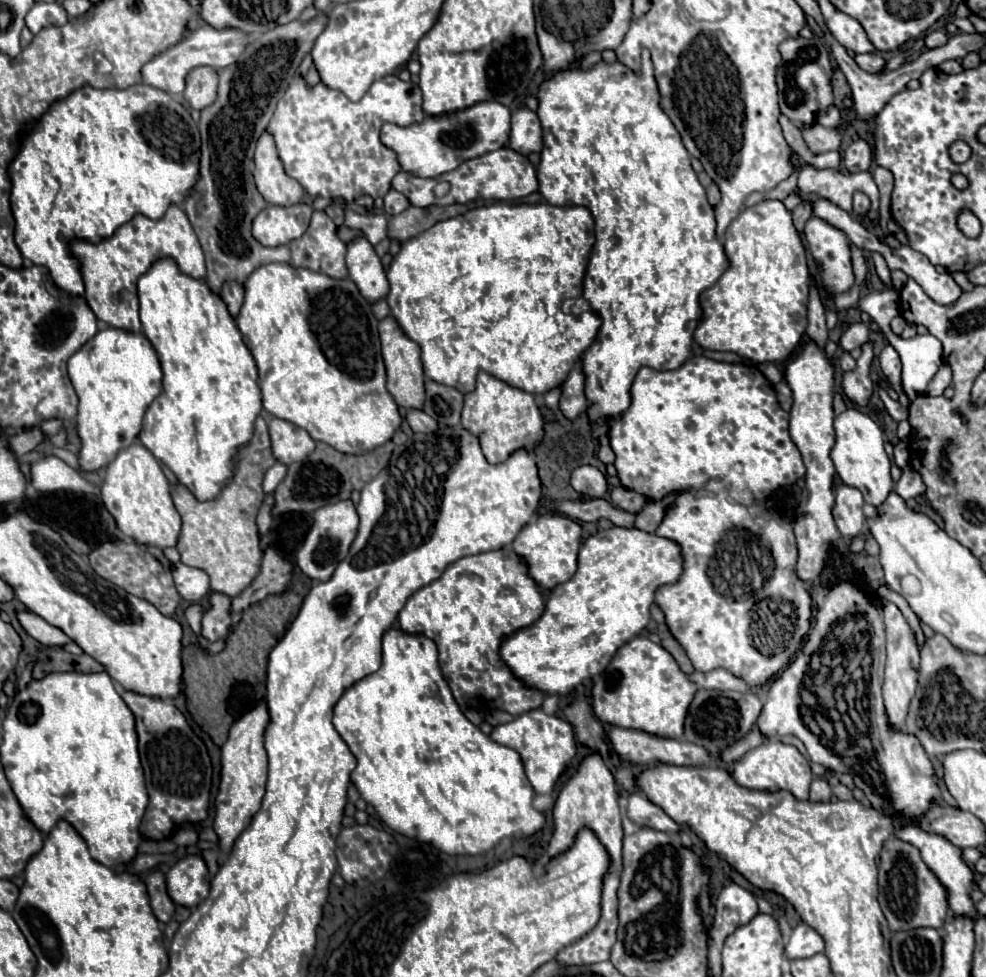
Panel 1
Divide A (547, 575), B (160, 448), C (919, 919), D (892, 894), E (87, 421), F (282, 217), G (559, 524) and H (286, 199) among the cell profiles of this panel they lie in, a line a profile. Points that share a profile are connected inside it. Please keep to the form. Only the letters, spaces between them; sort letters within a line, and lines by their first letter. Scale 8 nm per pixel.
A G
B
C D
E
F
H

